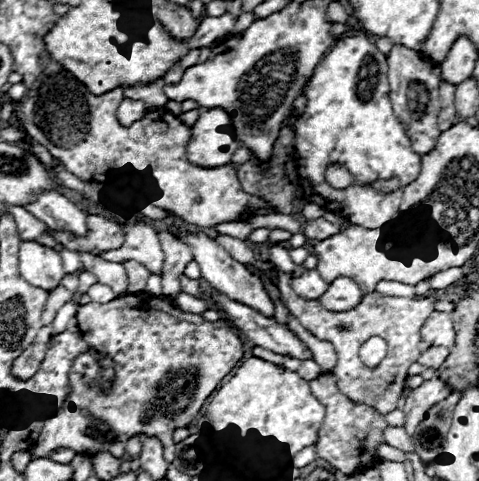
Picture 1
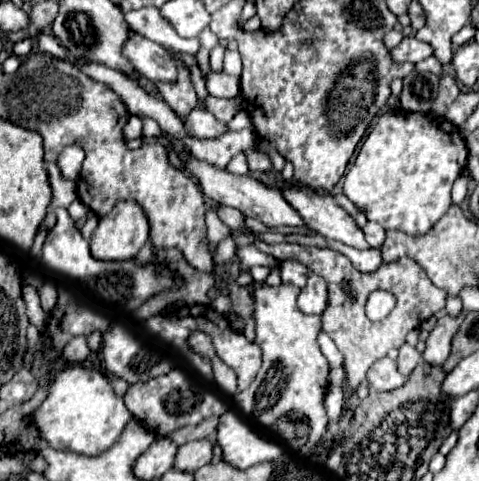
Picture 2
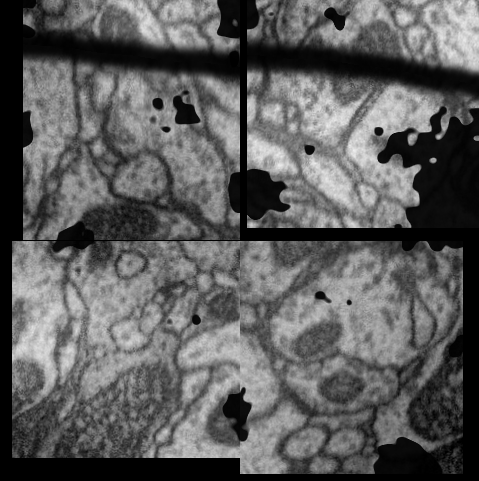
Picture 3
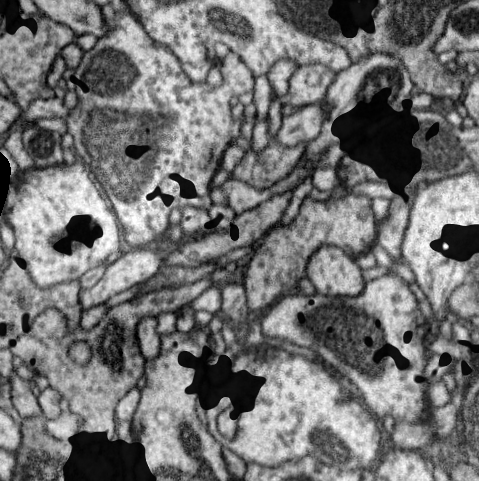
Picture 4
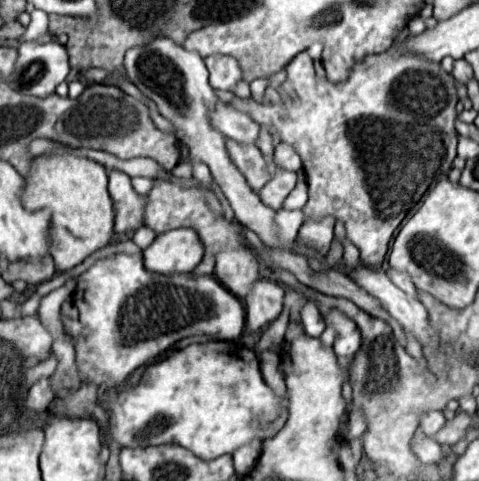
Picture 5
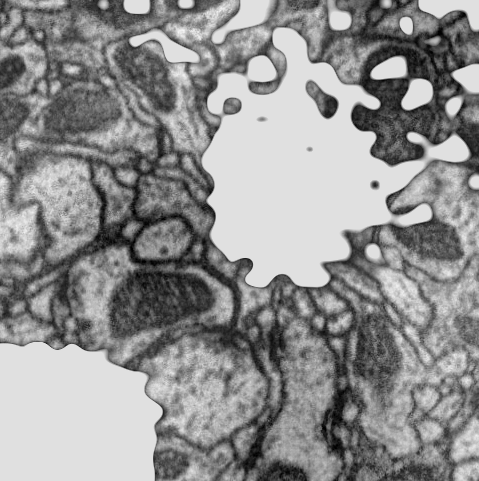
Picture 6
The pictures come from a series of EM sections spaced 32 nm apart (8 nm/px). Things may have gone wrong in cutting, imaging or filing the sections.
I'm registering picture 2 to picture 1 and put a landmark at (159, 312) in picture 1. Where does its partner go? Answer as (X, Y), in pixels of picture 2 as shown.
(269, 115)

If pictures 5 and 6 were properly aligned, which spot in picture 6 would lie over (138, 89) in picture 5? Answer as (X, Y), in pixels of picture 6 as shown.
(118, 81)

